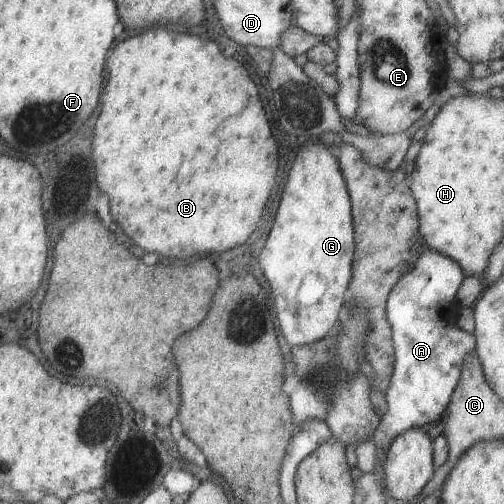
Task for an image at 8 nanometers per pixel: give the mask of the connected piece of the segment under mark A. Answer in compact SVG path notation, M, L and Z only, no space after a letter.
M426 246L423 248L423 252L419 254L419 258L415 260L415 264L411 266L411 270L399 276L387 295L385 314L389 328L391 328L394 359L389 388L384 394L387 411L380 416L378 425L372 432L373 444L375 444L375 468L373 468L372 474L375 474L381 480L383 493L387 492L385 482L383 482L387 444L392 441L397 433L406 431L408 428L422 427L427 429L440 422L442 412L450 401L453 388L459 380L463 358L475 349L474 335L463 332L456 325L454 319L459 309L455 294L464 277L457 262L453 262L448 256L439 254L439 252L435 252L435 250L431 250Z

